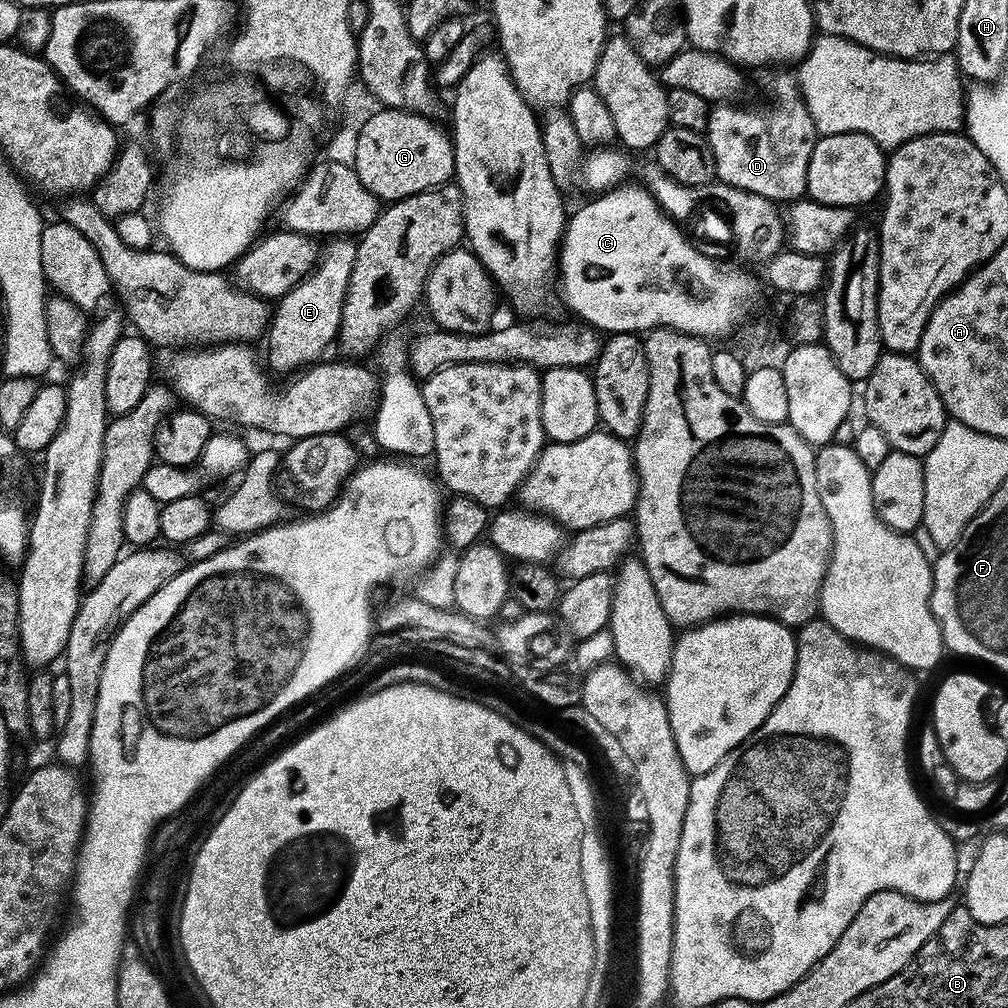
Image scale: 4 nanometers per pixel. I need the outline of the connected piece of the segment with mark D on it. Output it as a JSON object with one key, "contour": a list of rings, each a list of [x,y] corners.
{"contour":[[[788,70],[773,72],[776,73],[764,80],[764,92],[772,99],[769,108],[739,108],[736,102],[717,103],[710,114],[706,135],[714,154],[716,180],[719,183],[741,188],[750,194],[762,194],[775,202],[795,202],[808,191],[810,154],[814,154],[818,133],[814,118],[810,118],[810,110],[805,106],[804,96],[800,93],[799,79],[793,73],[791,76]]]}

